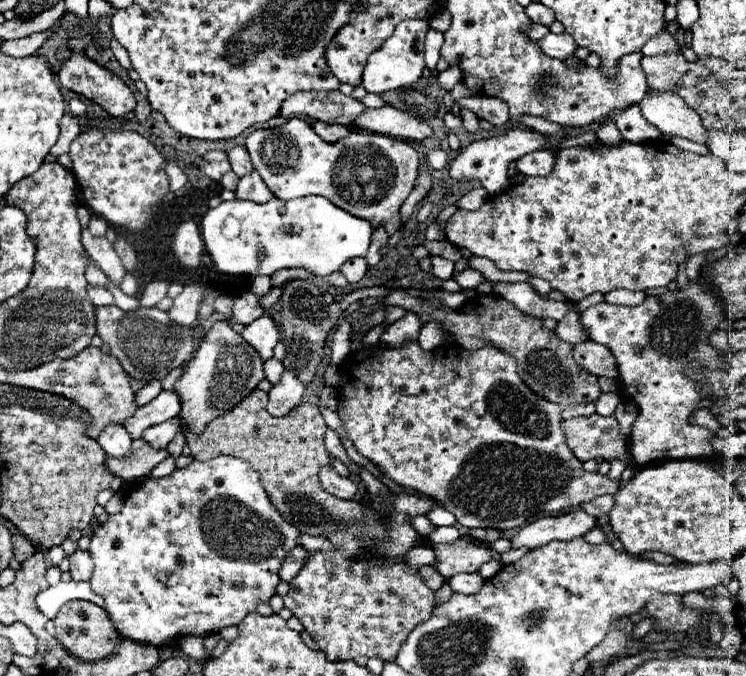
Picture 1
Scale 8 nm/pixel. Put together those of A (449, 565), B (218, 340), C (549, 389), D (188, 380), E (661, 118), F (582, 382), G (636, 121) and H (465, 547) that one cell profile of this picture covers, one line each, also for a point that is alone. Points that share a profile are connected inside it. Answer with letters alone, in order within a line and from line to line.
A H
B D
C F
E
G

